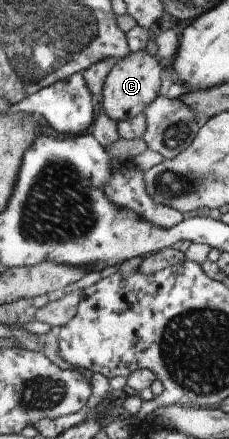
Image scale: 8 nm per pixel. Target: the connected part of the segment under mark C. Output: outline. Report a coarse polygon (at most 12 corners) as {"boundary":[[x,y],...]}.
{"boundary":[[146,49],[121,59],[100,106],[114,120],[160,98],[162,62]]}

